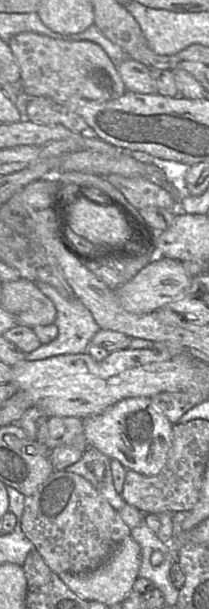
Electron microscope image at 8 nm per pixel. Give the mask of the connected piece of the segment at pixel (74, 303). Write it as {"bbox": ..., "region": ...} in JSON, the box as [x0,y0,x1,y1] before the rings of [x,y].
{"bbox":[26,281,100,361],"region":[[[42,281],[36,282],[56,308],[55,325],[58,336],[48,344],[26,355],[26,359],[36,361],[64,354],[86,353],[94,335],[100,330],[90,311],[79,300],[66,300],[57,290]]]}

